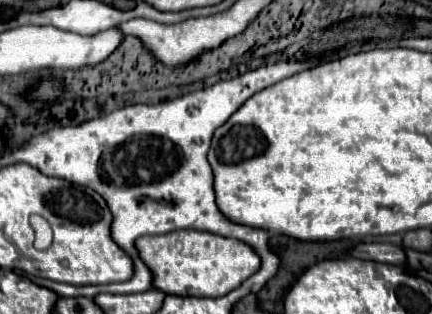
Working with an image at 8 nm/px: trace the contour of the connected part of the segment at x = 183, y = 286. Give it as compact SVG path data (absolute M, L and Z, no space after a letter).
M178 230L162 236L142 236L134 246L152 272L152 288L174 296L218 298L238 288L260 268L260 258L248 244L210 232Z

